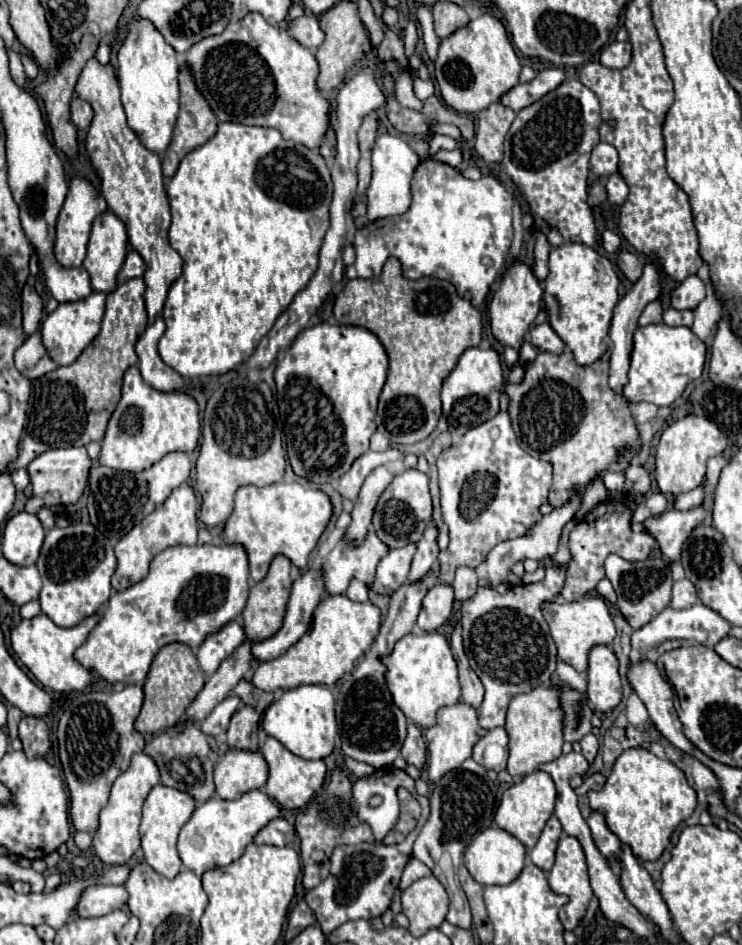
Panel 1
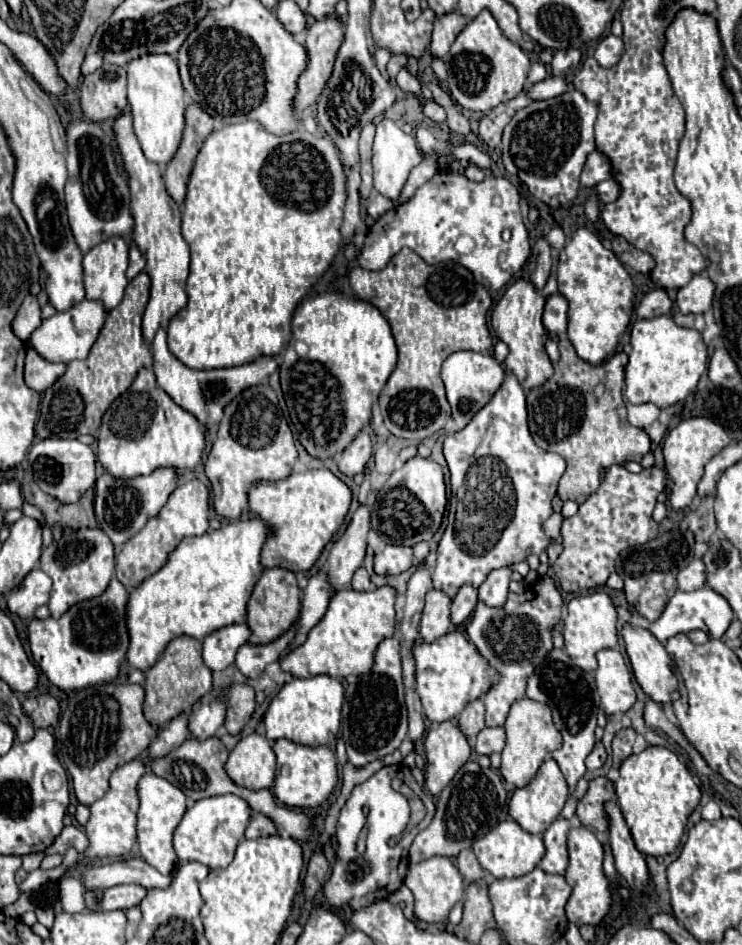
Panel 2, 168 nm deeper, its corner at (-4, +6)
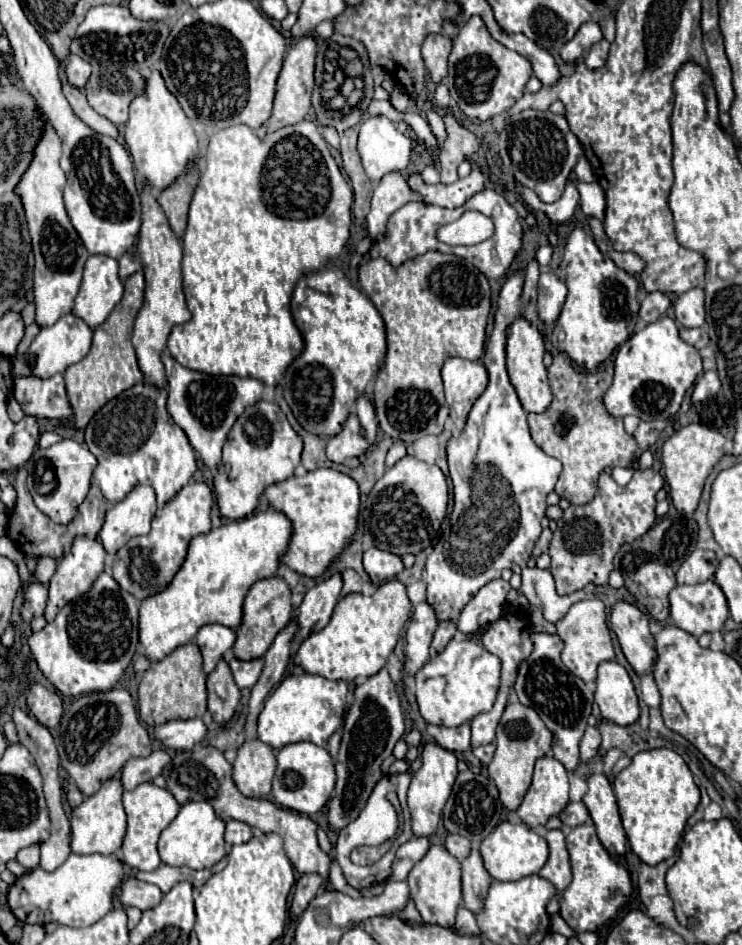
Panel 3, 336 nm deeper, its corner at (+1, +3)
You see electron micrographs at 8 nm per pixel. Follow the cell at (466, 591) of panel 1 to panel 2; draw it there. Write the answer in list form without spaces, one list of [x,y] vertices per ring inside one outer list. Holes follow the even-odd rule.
[[[464,583],[452,601],[452,615],[450,615],[452,623],[454,625],[466,623],[476,603],[478,603],[478,589],[472,583]]]

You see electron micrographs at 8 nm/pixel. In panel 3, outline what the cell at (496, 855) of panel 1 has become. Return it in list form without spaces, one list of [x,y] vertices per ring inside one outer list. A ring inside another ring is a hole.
[[[501,822],[483,842],[481,842],[481,856],[485,862],[487,872],[495,878],[495,880],[503,880],[503,882],[511,882],[511,880],[521,880],[525,876],[537,874],[543,864],[549,858],[549,848],[547,848],[547,840],[543,836],[539,836],[533,828],[525,826],[525,824],[511,824],[511,822]]]

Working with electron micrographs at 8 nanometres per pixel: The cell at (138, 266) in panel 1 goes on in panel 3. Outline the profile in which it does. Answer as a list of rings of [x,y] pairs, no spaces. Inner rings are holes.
[[[127,252],[127,254],[123,254],[123,256],[119,258],[119,278],[121,278],[123,282],[125,282],[133,272],[137,272],[137,270],[141,270],[141,260],[139,260],[137,254]]]

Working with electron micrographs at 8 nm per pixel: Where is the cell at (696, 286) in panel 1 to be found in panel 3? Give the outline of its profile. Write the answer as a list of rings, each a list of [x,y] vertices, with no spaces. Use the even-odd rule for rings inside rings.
[[[693,288],[685,294],[681,294],[675,302],[675,316],[677,324],[683,328],[697,328],[705,324],[705,306],[703,306],[703,290]]]

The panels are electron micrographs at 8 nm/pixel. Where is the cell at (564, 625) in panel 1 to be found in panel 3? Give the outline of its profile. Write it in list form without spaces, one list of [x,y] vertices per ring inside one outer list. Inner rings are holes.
[[[597,598],[575,602],[563,620],[557,622],[557,634],[565,642],[561,660],[563,664],[581,680],[593,682],[597,678],[597,666],[605,660],[615,660],[615,650],[611,644],[611,634],[607,628],[607,614],[605,606]]]

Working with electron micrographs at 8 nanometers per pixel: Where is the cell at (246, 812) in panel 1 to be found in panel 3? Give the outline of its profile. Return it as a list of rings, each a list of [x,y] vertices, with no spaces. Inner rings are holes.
[[[187,802],[181,806],[177,818],[161,832],[157,842],[157,852],[167,866],[187,866],[191,870],[203,870],[215,866],[225,856],[225,822],[217,820],[211,804],[207,802]]]

